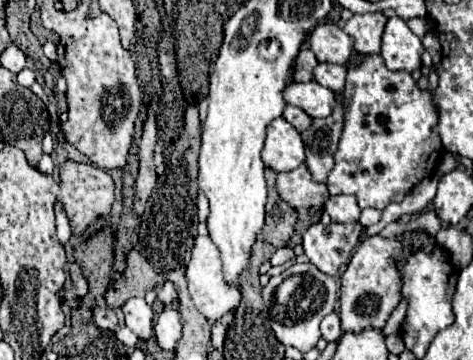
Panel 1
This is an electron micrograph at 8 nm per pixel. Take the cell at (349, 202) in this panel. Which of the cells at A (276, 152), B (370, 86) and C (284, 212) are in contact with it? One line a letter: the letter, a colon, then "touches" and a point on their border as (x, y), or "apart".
A: apart
B: touches (351, 195)
C: apart

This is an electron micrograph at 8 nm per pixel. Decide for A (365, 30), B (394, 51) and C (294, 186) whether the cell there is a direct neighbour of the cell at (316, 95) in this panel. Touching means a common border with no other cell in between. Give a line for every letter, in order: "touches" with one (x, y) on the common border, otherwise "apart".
A: apart
B: apart
C: apart

